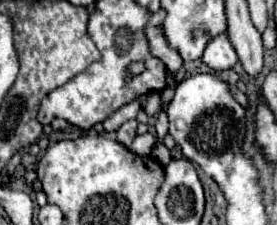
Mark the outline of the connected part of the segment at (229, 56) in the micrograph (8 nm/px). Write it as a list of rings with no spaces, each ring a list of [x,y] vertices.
[[[218,35],[214,37],[206,51],[204,51],[204,57],[202,61],[212,69],[212,71],[226,71],[226,69],[232,69],[236,63],[238,63],[238,55],[228,39],[228,35]]]

